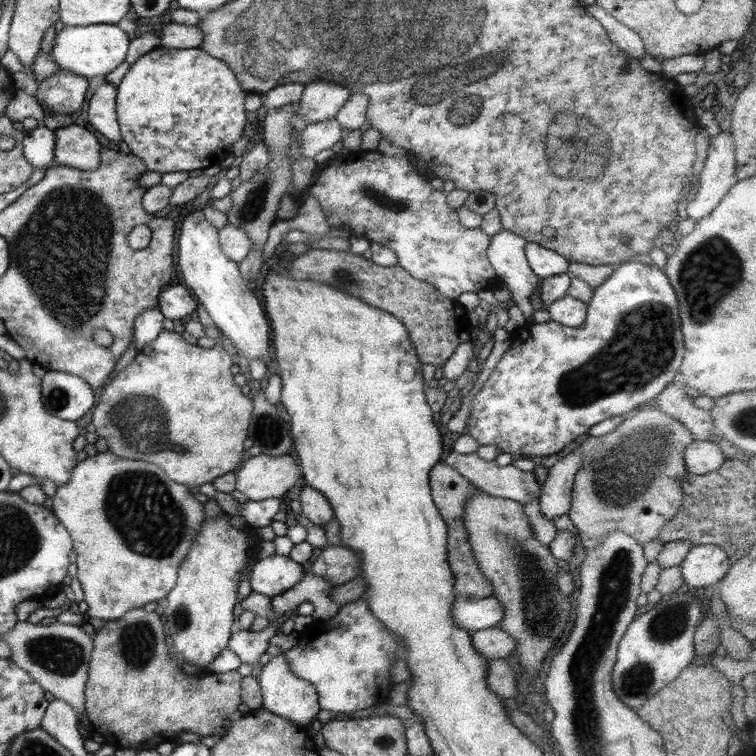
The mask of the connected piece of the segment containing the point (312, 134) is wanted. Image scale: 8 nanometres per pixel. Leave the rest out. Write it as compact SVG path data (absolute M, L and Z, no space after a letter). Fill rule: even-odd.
M335 119L308 125L300 134L300 148L305 157L313 158L318 152L332 148L342 141L342 127Z

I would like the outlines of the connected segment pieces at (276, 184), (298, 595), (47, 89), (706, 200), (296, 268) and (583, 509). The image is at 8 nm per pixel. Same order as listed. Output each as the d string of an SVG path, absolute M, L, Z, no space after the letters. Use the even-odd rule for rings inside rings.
M301 102L292 103L282 108L277 108L268 112L264 118L263 143L267 146L270 153L270 160L263 171L253 174L246 181L242 181L240 186L231 190L232 207L225 212L227 224L241 228L245 235L250 239L251 249L247 252L246 258L239 262L240 274L248 282L248 278L254 278L254 282L260 280L260 268L265 262L263 257L264 245L269 237L270 227L278 219L276 212L280 208L280 201L284 194L289 191L292 185L292 166L290 155L290 144L296 136L295 124L298 121L298 112Z
M305 574L299 583L292 588L285 590L283 593L272 597L273 613L269 622L278 620L278 617L288 610L297 610L300 604L309 602L314 605L314 620L328 620L336 616L340 609L332 600L330 593L335 586L325 578L315 574Z
M60 69L39 84L35 97L44 111L56 116L72 115L84 104L86 90L88 78Z
M721 132L709 140L704 167L699 175L698 189L687 197L686 212L696 221L707 217L736 184L737 165L735 140Z
M312 249L297 256L285 270L296 280L323 282L392 314L408 330L422 365L444 366L460 344L472 341L472 314L464 310L459 300L445 297L437 288L414 278L399 264L383 267L350 251Z
M644 405L637 414L624 419L607 435L590 437L579 450L584 458L575 474L571 507L567 512L578 529L586 550L596 548L614 530L624 532L644 546L656 539L664 525L676 516L684 502L683 478L689 476L684 466L684 451L695 440L686 425L654 405Z

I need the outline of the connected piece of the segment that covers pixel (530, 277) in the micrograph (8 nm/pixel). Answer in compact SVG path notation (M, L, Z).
M502 228L498 234L491 236L487 257L497 274L498 283L503 283L509 288L510 292L512 292L511 296L513 296L516 302L515 305L523 312L526 320L531 320L535 310L530 304L529 298L536 292L536 288L540 284L540 277L530 268L527 256L525 255L527 243L525 238Z

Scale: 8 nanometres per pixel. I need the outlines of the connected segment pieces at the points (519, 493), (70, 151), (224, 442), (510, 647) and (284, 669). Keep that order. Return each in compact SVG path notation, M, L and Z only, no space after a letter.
M451 453L446 458L445 464L468 479L478 490L487 492L492 496L507 498L519 502L521 505L541 498L543 486L541 487L538 483L536 474L534 472L524 472L514 463L509 466L498 466L494 461L487 462L482 460L477 453Z
M73 124L54 130L55 159L53 166L78 170L96 170L100 162L100 142L88 129Z
M197 299L195 309L205 328L205 336L216 341L213 348L188 344L178 332L164 330L146 349L140 350L132 364L119 372L104 388L98 406L90 412L98 436L106 439L112 454L154 464L164 470L172 482L189 487L212 482L241 467L244 462L244 440L249 437L254 405L251 396L244 396L240 386L234 382L232 356L222 347L220 329Z
M498 626L471 633L475 649L485 660L504 659L515 650L515 640Z
M285 653L270 657L269 662L263 666L258 678L263 694L263 708L272 711L280 718L289 718L292 722L302 727L309 728L321 710L318 702L316 687L298 678L289 667Z

